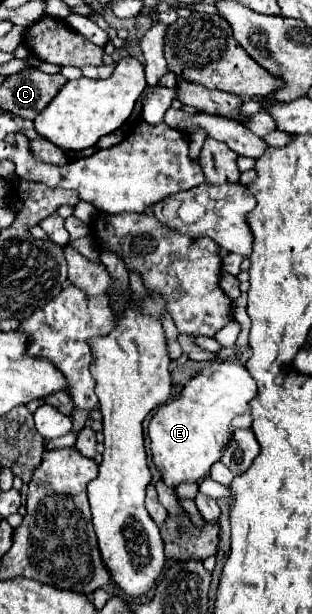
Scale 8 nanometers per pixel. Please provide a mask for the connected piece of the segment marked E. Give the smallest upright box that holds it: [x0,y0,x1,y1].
[150,360,256,488]

